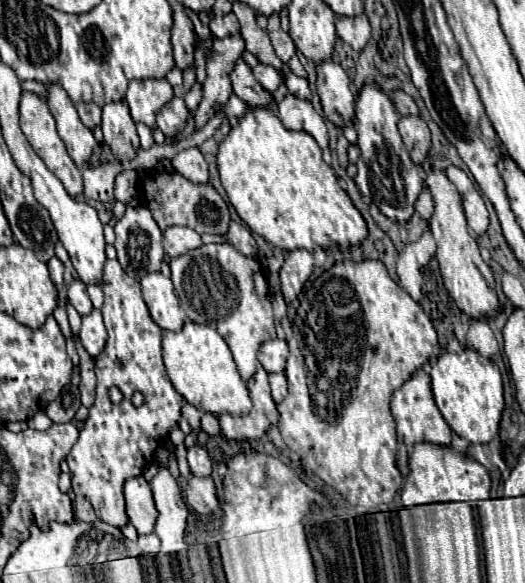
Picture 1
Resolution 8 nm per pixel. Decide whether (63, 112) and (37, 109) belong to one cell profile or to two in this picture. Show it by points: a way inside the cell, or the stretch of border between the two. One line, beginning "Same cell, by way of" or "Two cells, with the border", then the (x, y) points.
Two cells, with the border (46, 98), (49, 111), (51, 111), (56, 121), (59, 137), (63, 140), (69, 157), (82, 170)

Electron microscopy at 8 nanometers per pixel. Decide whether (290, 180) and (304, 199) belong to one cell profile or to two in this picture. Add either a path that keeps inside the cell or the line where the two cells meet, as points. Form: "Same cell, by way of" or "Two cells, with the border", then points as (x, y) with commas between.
Same cell, by way of (304, 195)

